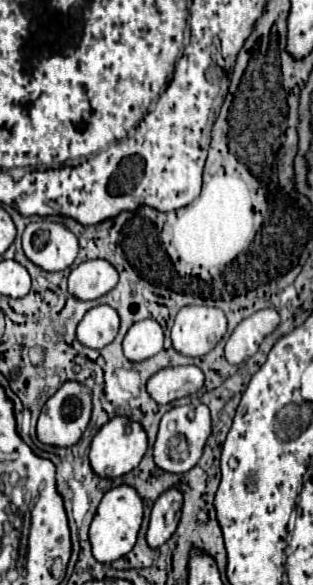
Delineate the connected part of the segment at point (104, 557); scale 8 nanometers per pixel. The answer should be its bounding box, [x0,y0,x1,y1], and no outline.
[90,484,144,564]

